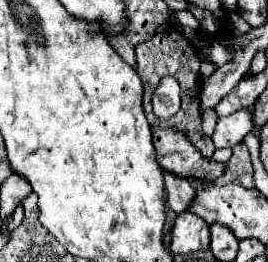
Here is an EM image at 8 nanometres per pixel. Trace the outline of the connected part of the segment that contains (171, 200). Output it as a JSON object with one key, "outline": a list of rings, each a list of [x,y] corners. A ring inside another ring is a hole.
{"outline":[[[164,171],[164,189],[166,189],[168,205],[176,215],[188,209],[194,197],[194,187],[188,179],[182,179],[170,171]]]}

